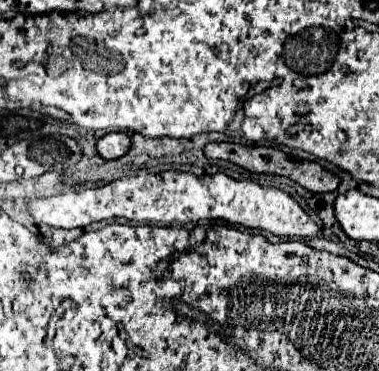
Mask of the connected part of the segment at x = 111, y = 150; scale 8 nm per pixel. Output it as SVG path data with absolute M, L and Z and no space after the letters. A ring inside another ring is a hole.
M111 132L111 134L105 134L103 138L99 138L95 142L95 148L101 158L115 160L115 158L121 158L123 154L129 152L131 140L129 140L129 136L121 134L121 132Z

